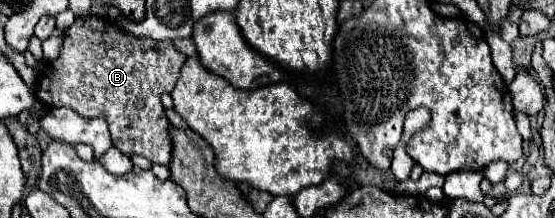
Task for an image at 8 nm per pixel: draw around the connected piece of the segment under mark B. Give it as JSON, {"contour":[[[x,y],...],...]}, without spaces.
{"contour":[[[82,16],[82,18],[76,18],[76,22],[64,32],[64,44],[62,44],[60,56],[56,62],[52,62],[52,72],[44,72],[48,78],[48,84],[38,82],[36,96],[48,108],[66,106],[88,120],[102,116],[108,122],[112,144],[118,150],[130,156],[140,154],[156,164],[170,164],[170,158],[172,158],[172,138],[168,134],[170,122],[166,118],[160,96],[164,92],[174,90],[184,62],[186,62],[186,56],[174,46],[172,40],[158,42],[158,40],[136,38],[100,16]]]}

